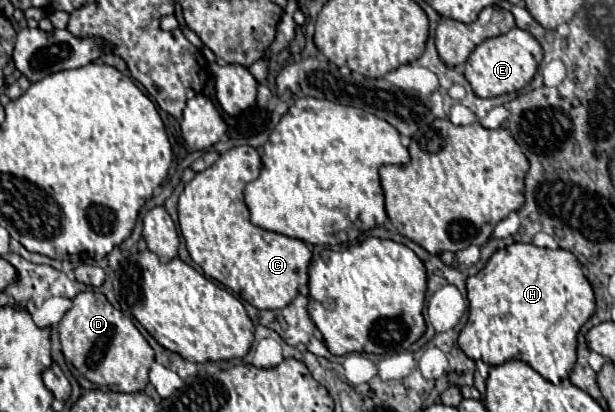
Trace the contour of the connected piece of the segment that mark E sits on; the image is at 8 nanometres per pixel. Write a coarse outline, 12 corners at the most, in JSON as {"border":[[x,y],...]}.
{"border":[[512,27],[482,41],[464,65],[476,97],[526,87],[540,43]]}

